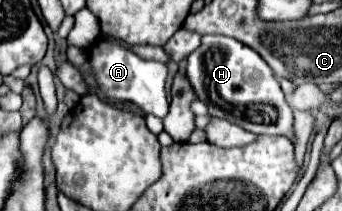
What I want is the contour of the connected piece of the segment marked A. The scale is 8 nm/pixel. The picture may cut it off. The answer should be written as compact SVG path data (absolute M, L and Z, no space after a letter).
M99 39L93 45L89 61L91 61L93 75L95 75L101 91L105 93L107 99L111 99L111 101L117 99L117 101L123 101L123 103L125 101L135 103L145 113L153 113L155 117L167 115L169 101L167 101L167 93L165 93L165 79L167 79L167 65L165 63L141 59L133 51L123 49L119 45L113 45L105 39Z

